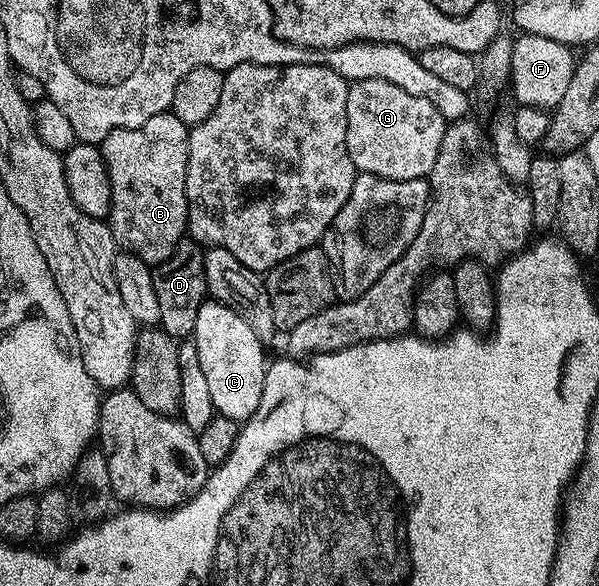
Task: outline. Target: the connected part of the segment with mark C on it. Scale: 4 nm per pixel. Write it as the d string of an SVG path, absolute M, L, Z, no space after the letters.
M207 299L196 311L196 327L192 334L196 343L196 355L200 355L200 368L212 394L215 414L236 422L243 422L254 414L264 389L264 375L268 356L262 350L263 338L248 327L245 319L223 301Z

